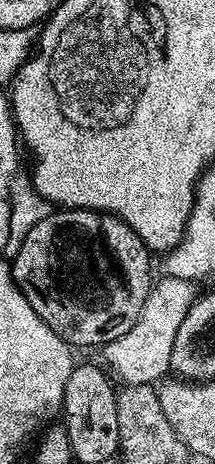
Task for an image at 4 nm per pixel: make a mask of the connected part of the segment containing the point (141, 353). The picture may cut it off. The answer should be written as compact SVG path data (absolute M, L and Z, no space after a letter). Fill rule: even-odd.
M164 276L160 281L158 280L148 289L142 314L138 314L138 322L134 322L134 326L130 326L130 330L126 330L122 338L114 338L114 342L103 345L102 348L105 362L112 367L111 375L117 381L124 380L120 382L125 385L155 385L169 373L172 365L170 354L174 350L174 334L178 334L178 326L182 326L182 318L186 318L190 306L198 298L197 285L193 281L173 276Z

